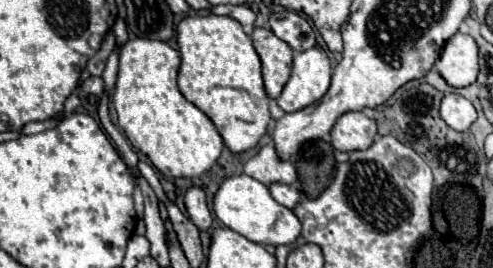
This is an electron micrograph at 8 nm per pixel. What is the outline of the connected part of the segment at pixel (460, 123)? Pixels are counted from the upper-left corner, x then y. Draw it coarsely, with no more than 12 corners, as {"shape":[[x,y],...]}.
{"shape":[[443,97],[441,117],[463,133],[475,123],[477,111],[465,97]]}

